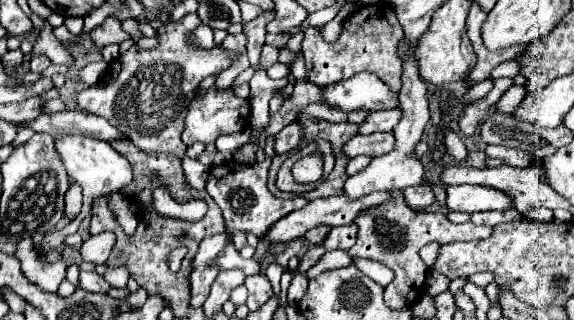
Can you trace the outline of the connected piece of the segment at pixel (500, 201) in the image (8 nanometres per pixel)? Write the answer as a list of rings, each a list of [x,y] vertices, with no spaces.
[[[456,185],[446,189],[446,207],[448,211],[490,211],[490,209],[510,209],[512,201],[504,193],[492,191],[492,187],[472,187]]]

